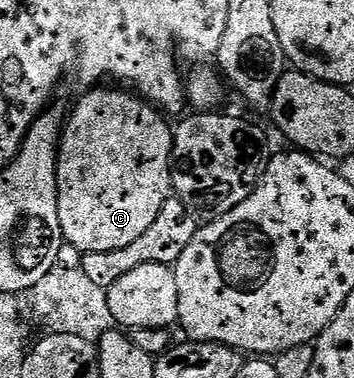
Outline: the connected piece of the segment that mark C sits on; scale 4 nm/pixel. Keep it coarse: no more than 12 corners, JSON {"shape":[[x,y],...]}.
{"shape":[[96,90],[56,159],[81,255],[126,248],[172,188],[173,127]]}

